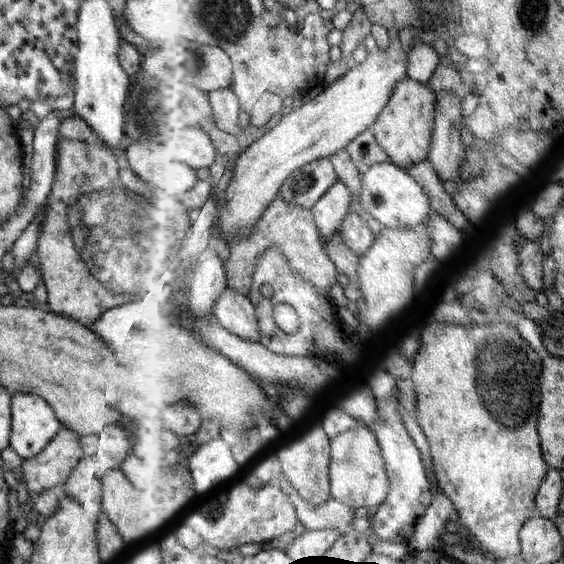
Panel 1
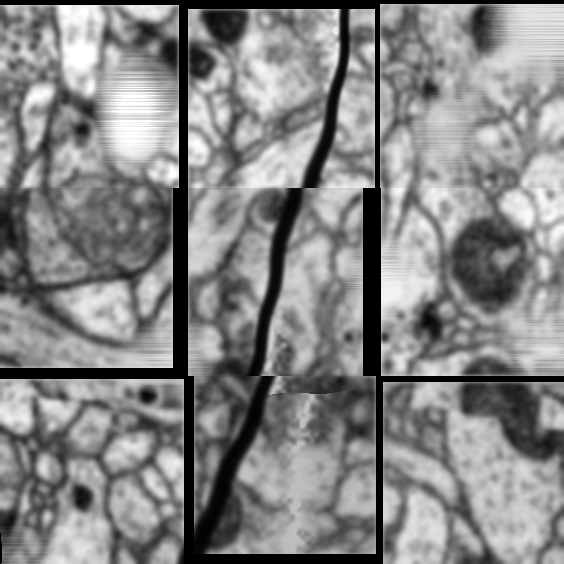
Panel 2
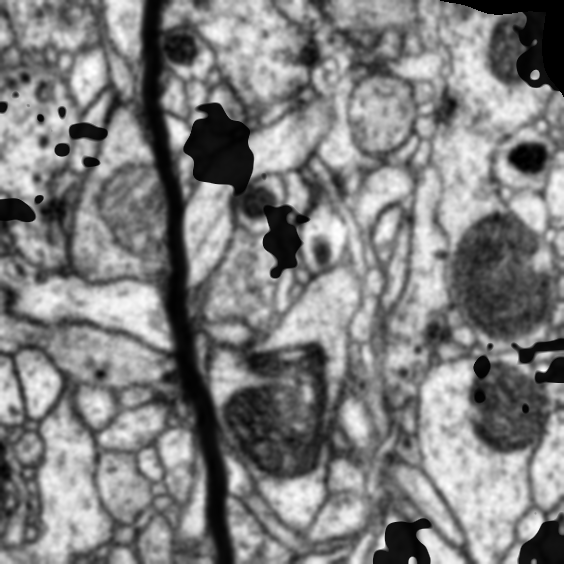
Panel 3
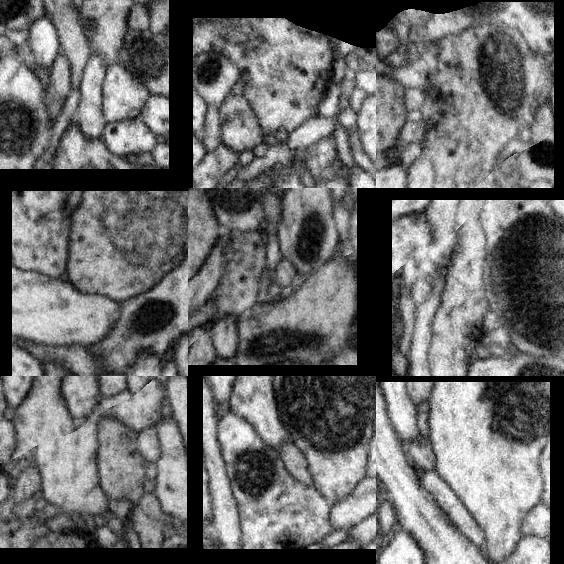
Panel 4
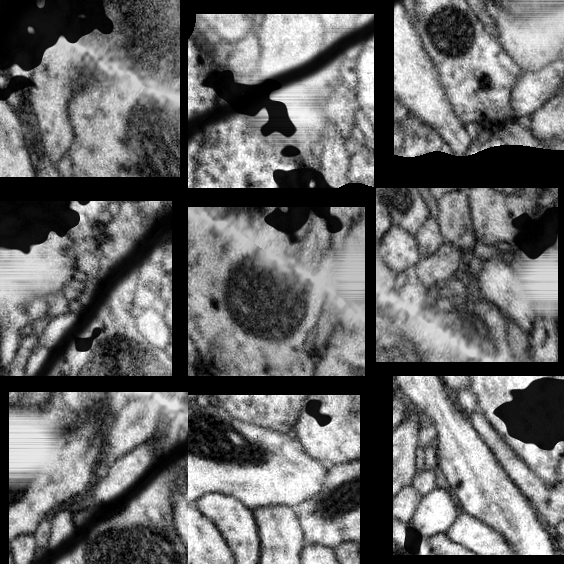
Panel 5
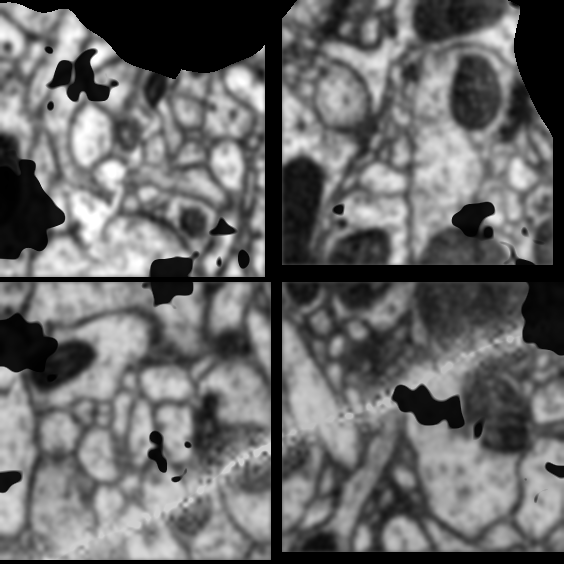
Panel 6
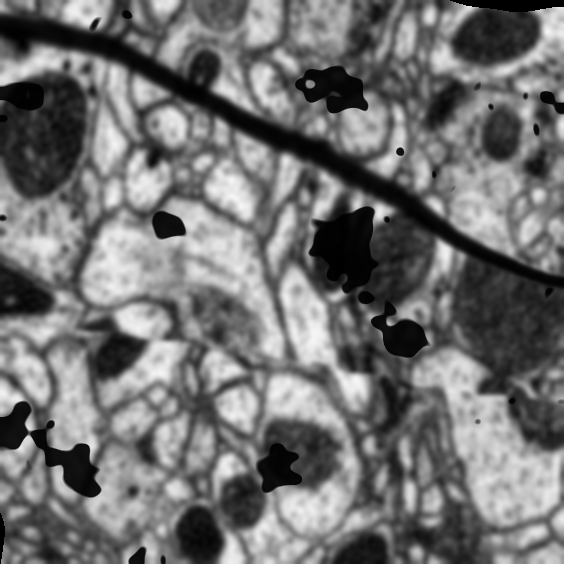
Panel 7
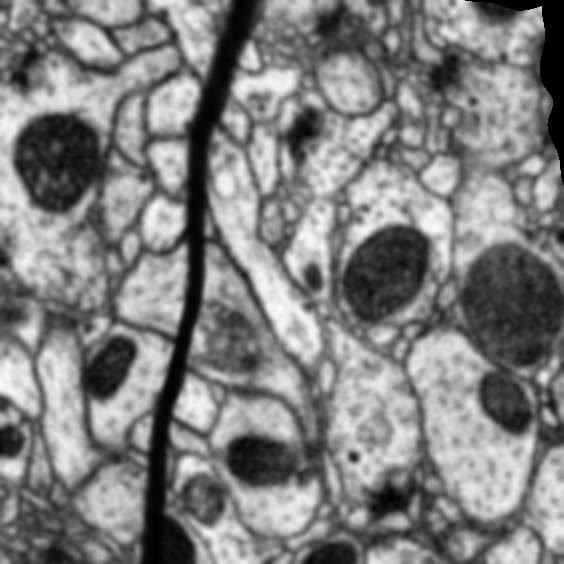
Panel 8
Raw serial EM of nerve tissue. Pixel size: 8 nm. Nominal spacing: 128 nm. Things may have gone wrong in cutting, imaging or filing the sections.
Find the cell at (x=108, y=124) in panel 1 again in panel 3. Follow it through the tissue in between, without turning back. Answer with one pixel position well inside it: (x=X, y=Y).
(x=129, y=8)

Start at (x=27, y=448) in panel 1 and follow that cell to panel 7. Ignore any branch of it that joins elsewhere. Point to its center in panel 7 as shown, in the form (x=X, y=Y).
(x=16, y=357)

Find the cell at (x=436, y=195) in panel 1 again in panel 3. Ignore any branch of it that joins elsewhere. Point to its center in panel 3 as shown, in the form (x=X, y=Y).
(x=339, y=152)

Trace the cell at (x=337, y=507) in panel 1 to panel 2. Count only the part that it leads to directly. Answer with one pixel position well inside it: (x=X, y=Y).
(x=319, y=525)

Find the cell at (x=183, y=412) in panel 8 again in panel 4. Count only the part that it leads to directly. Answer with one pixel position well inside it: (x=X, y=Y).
(x=253, y=393)

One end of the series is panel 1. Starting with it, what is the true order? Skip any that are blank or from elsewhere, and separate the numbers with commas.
1, 2, 3, 4, 5, 6, 7, 8

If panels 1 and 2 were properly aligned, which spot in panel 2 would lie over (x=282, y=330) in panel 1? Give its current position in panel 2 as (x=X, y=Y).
(x=242, y=341)

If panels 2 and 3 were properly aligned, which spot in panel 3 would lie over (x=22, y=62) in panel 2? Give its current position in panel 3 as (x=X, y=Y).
(x=63, y=47)

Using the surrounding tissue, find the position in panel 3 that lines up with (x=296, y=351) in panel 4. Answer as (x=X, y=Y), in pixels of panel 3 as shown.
(x=281, y=372)

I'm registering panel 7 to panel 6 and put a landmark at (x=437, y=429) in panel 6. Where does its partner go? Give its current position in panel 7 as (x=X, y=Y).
(x=478, y=434)

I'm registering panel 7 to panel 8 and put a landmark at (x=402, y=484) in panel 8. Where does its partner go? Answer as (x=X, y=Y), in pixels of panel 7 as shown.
(x=433, y=482)

